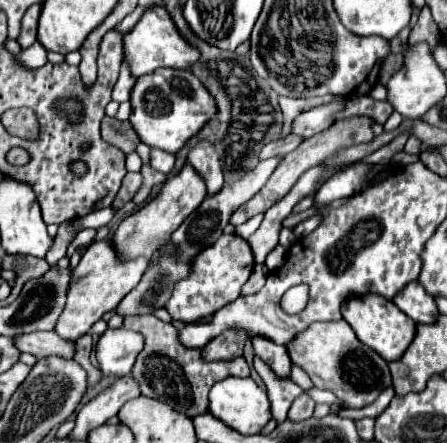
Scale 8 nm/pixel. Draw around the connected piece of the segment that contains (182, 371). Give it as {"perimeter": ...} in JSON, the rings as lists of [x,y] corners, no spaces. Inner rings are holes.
{"perimeter":[[[126,316],[124,326],[146,336],[146,346],[138,354],[132,368],[132,376],[138,380],[140,390],[148,398],[162,400],[174,410],[194,418],[208,410],[210,388],[228,376],[250,376],[250,368],[244,358],[224,360],[224,362],[204,362],[200,350],[186,350],[178,342],[178,330],[170,322],[162,322],[156,316]]]}

